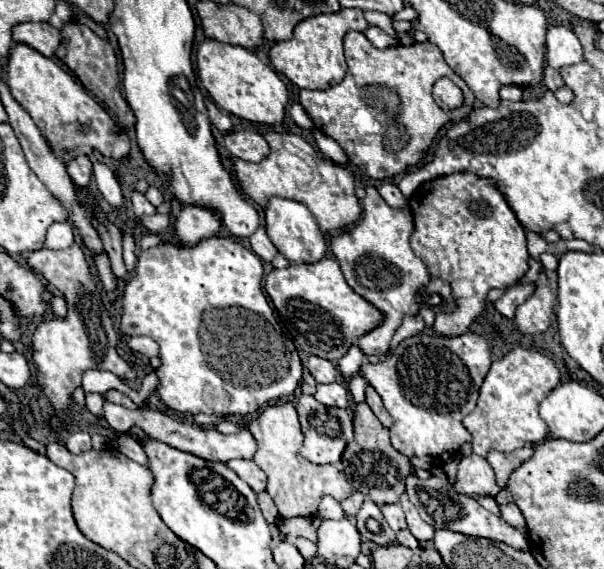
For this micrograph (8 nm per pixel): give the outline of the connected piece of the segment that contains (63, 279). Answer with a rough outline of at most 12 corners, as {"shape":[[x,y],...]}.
{"shape":[[41,248],[27,264],[65,294],[69,314],[33,332],[37,382],[57,412],[87,370],[135,368],[83,250]]}

